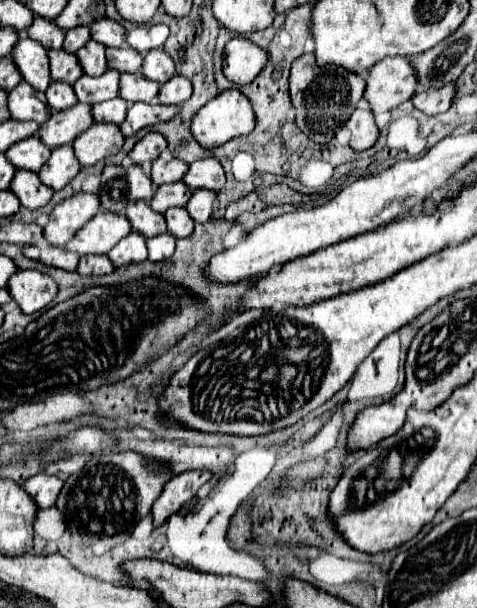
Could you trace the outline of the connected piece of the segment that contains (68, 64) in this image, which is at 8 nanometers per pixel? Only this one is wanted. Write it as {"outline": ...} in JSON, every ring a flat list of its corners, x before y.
{"outline":[[51,50,49,52,49,64,51,64,51,78,53,80,67,80,73,84,83,76,83,68,75,54,67,50]]}

